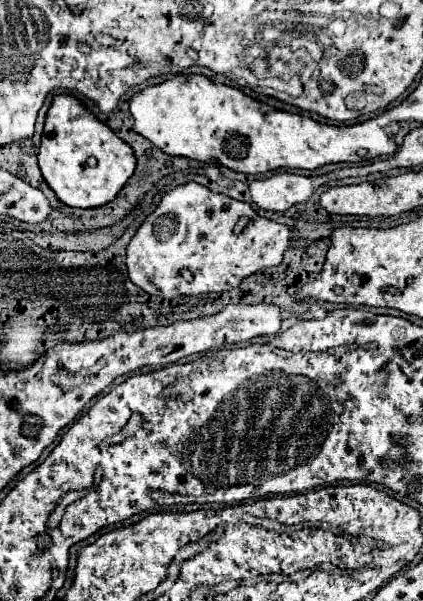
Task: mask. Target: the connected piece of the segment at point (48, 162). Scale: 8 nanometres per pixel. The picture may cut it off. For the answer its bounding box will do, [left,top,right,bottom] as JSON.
[38,95,136,209]

